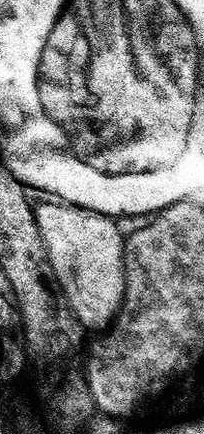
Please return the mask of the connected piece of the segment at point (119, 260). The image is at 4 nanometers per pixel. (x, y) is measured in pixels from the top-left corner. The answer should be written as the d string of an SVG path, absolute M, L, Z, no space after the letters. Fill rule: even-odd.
M44 202L44 203L48 203L48 204L44 204L41 206L40 208L40 205L39 207L37 207L35 209L35 225L36 225L36 228L39 232L39 235L40 235L40 243L42 245L42 252L43 252L43 255L46 257L46 264L47 264L47 267L50 269L50 272L51 272L51 268L52 267L52 272L54 275L56 275L56 280L58 283L60 283L60 288L62 291L64 291L64 296L66 299L68 299L68 304L70 307L72 307L72 312L74 315L77 316L78 319L81 320L82 323L85 324L86 327L88 328L104 328L104 329L107 329L109 327L109 325L111 325L113 323L113 321L115 321L119 311L120 311L120 303L121 301L124 300L124 242L125 242L125 239L126 239L126 236L125 236L125 233L120 233L120 228L118 225L116 224L119 224L117 223L117 221L115 219L113 219L113 217L111 216L105 216L104 213L102 212L91 212L91 210L89 210L88 208L78 208L78 207L75 207L75 206L65 206L63 203L60 203L60 202Z

